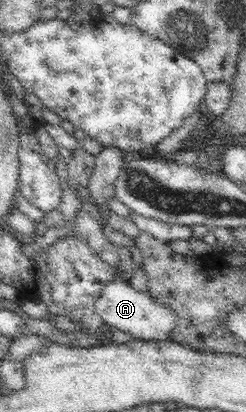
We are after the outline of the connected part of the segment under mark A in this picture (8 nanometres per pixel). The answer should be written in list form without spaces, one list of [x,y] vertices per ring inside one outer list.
[[[116,275],[95,297],[94,307],[102,321],[115,330],[130,334],[134,340],[169,340],[175,325],[175,313],[165,305],[158,305],[147,292],[141,292],[131,286],[129,281]]]

